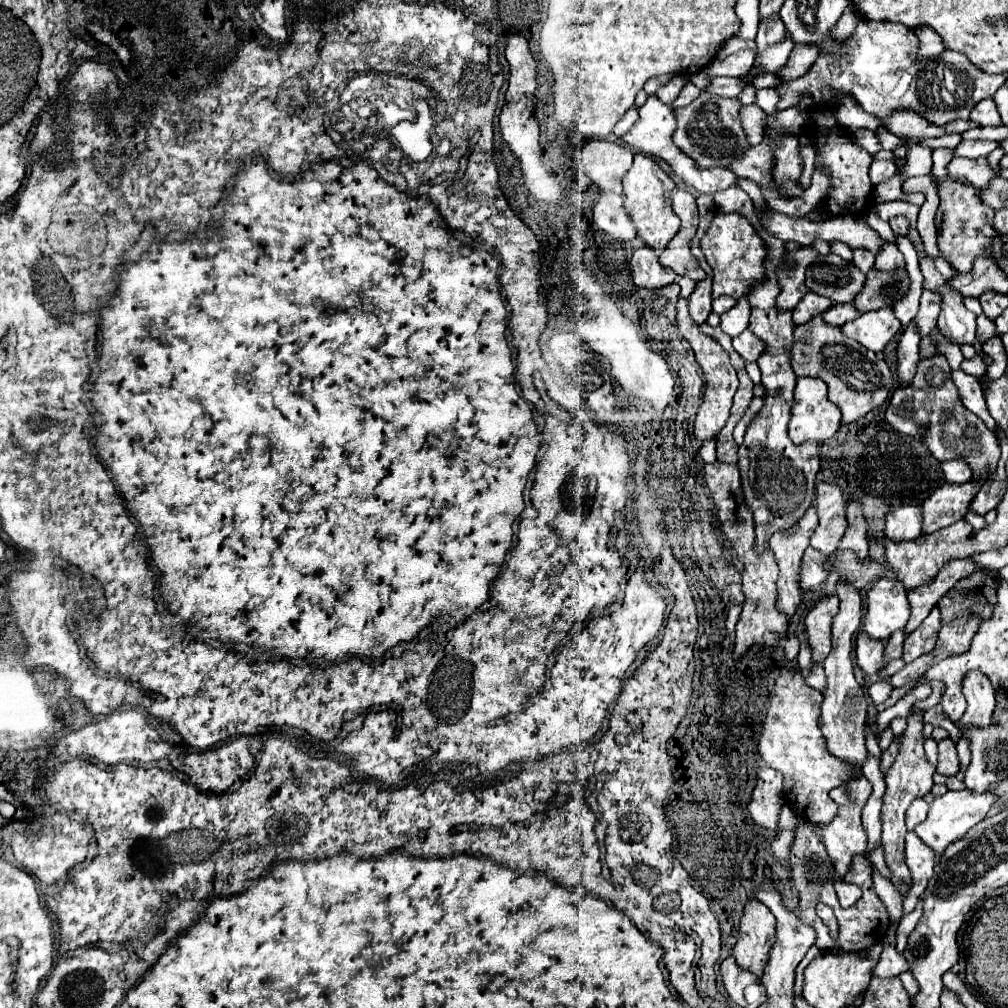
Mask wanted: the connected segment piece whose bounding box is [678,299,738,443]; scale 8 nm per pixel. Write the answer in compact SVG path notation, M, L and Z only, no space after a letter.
M680 299L678 301L678 329L682 333L682 337L692 345L694 349L694 355L696 355L696 361L700 363L702 371L704 371L704 377L706 377L706 387L704 387L704 401L700 405L700 411L694 419L694 437L696 441L700 443L706 443L706 441L714 441L716 435L720 433L720 429L726 425L728 421L728 411L732 407L732 397L738 389L738 377L736 377L736 371L734 367L730 365L730 359L728 359L728 353L716 343L712 341L708 335L704 333L698 333L698 325L692 321L690 313L688 313L688 303L686 299Z

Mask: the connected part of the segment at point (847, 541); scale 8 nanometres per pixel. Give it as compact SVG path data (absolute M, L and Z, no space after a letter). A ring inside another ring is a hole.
M858 501L848 503L848 529L838 549L854 549L860 559L868 557L868 521Z

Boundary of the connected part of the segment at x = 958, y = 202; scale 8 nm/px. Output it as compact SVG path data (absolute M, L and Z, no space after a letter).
M936 179L938 195L940 195L940 207L936 211L936 229L938 229L938 249L942 257L958 271L966 273L968 267L972 267L972 261L976 255L980 255L988 245L990 239L996 235L992 227L994 211L980 203L978 189L952 181L952 179Z

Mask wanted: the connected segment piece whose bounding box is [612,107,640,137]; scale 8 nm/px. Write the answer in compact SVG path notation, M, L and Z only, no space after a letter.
M632 107L632 109L622 117L620 125L616 125L616 127L614 127L614 131L612 131L612 133L614 133L616 137L622 137L622 133L626 133L628 129L632 129L632 125L638 121L638 117L640 117L640 115L638 115L638 107Z

